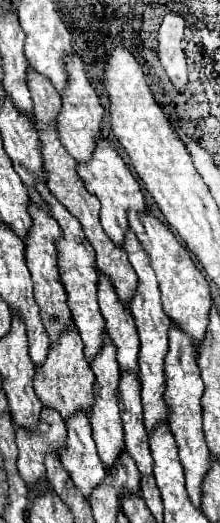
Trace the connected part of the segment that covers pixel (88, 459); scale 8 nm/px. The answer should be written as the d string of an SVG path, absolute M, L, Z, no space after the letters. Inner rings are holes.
M77 412L69 420L65 420L65 424L67 442L65 448L59 450L59 458L65 470L71 474L75 486L83 492L85 498L89 498L91 490L105 478L105 468L91 438L89 418L87 414Z

